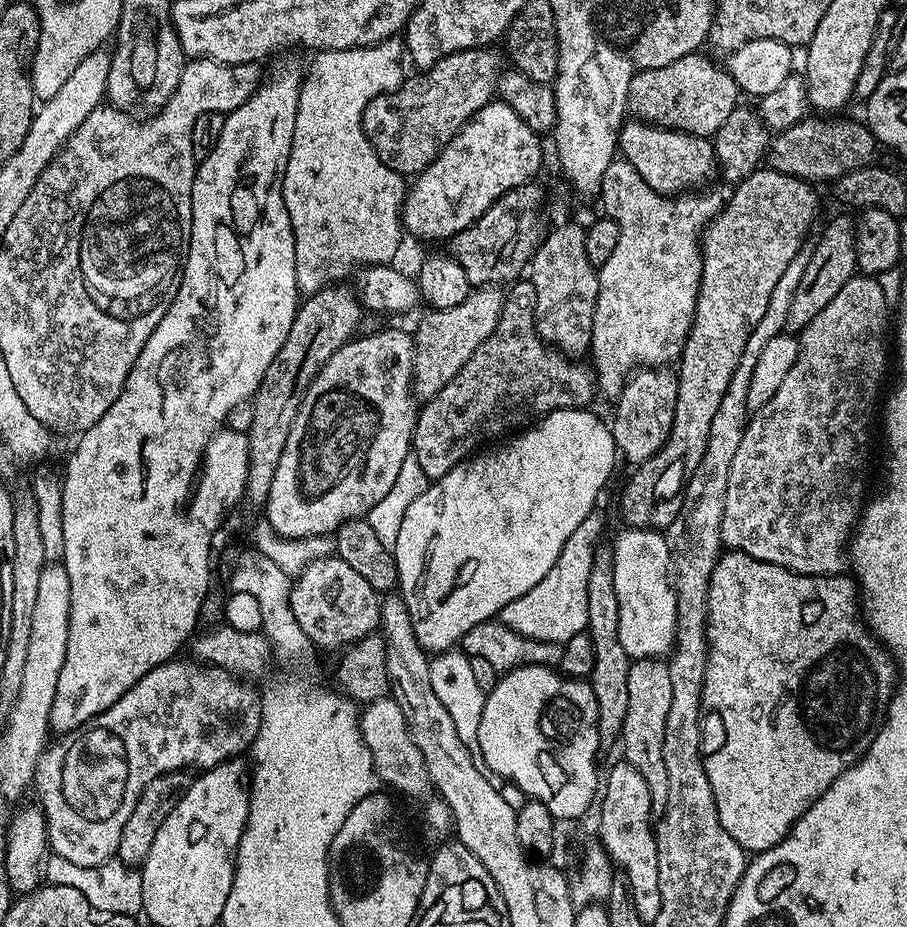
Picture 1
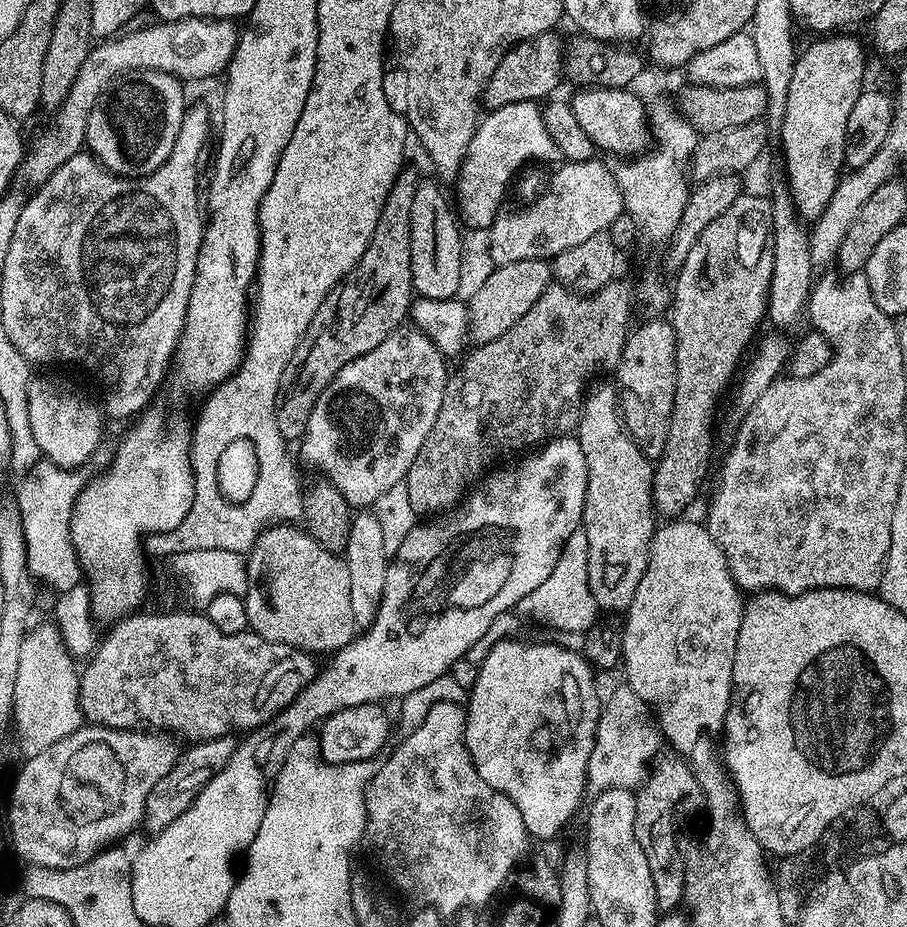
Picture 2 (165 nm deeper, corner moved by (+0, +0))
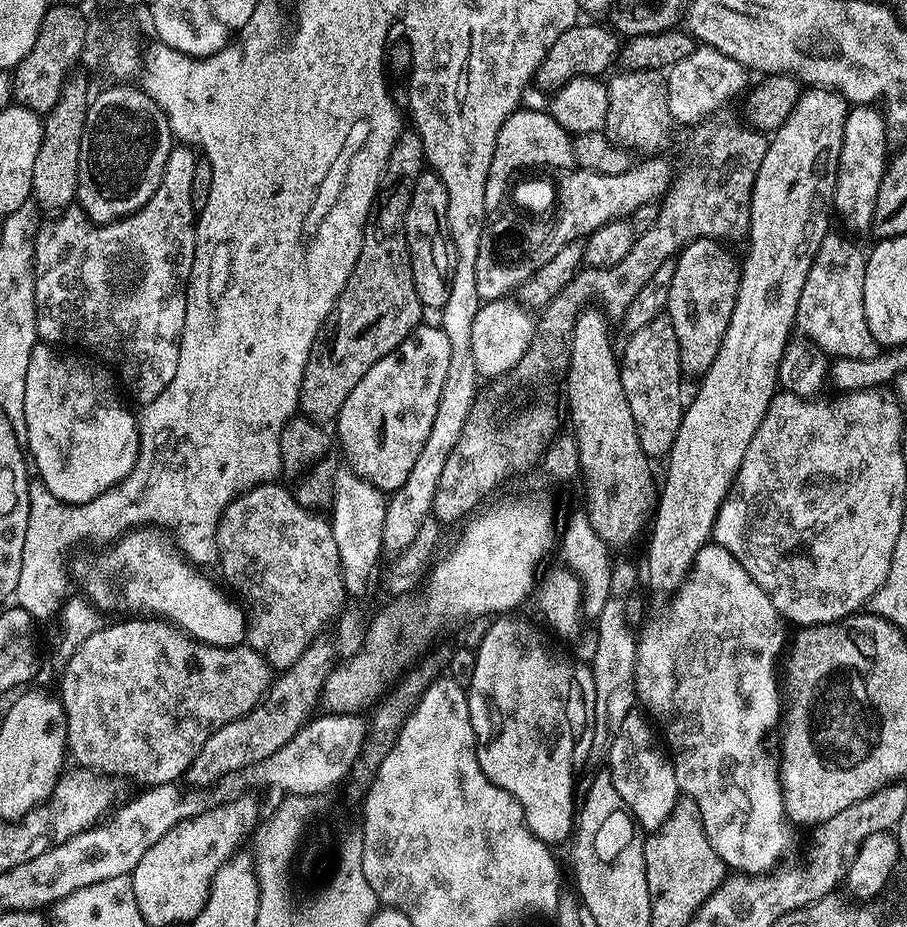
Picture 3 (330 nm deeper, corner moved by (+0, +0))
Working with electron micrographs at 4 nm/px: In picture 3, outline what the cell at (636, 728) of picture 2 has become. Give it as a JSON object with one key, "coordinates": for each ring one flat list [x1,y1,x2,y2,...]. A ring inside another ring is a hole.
{"coordinates":[[633,710,622,721,606,753,606,771,612,776,614,788,622,796,622,802,632,813,637,825,643,831,645,828,648,834,659,831,682,796,669,753,658,740,656,745,651,727,651,721,641,711]]}

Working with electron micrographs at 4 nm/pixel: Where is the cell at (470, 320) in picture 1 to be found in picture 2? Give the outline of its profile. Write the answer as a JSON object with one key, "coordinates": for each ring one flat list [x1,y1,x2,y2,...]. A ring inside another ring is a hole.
{"coordinates":[[540,259,510,262,492,268,493,272,484,280,484,285,470,299,470,324,474,329,477,345,490,343,505,334,542,296,551,285,551,265]]}

